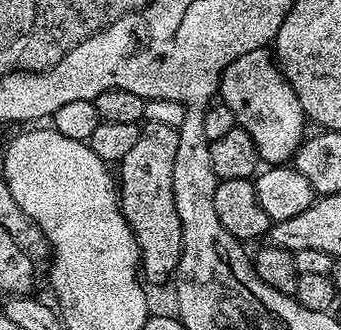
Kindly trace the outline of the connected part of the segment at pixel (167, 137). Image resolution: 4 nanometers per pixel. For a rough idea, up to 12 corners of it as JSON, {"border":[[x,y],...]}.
{"border":[[145,121],[119,162],[121,213],[150,286],[181,258],[176,128]]}

